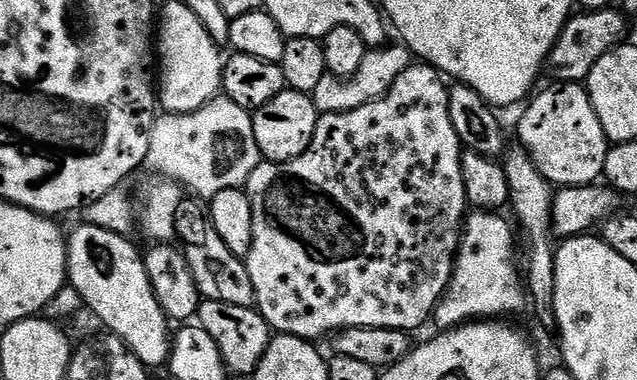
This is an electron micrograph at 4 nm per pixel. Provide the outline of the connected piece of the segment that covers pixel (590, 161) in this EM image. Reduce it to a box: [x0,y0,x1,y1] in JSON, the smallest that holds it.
[517,82,611,188]

